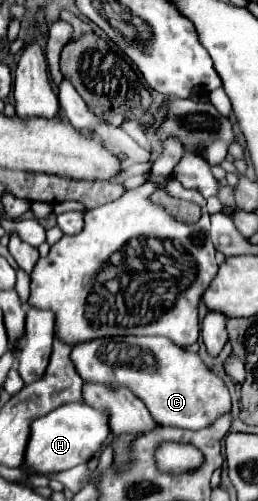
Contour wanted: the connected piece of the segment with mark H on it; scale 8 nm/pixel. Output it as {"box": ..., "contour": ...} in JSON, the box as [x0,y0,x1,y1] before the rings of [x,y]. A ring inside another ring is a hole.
{"box":[23,402,109,476],"contour":[[[85,402],[63,404],[31,424],[31,434],[29,434],[23,464],[25,468],[33,470],[37,476],[59,474],[63,470],[87,462],[93,454],[99,452],[107,436],[109,436],[109,426],[105,422],[105,414],[93,410]]]}

